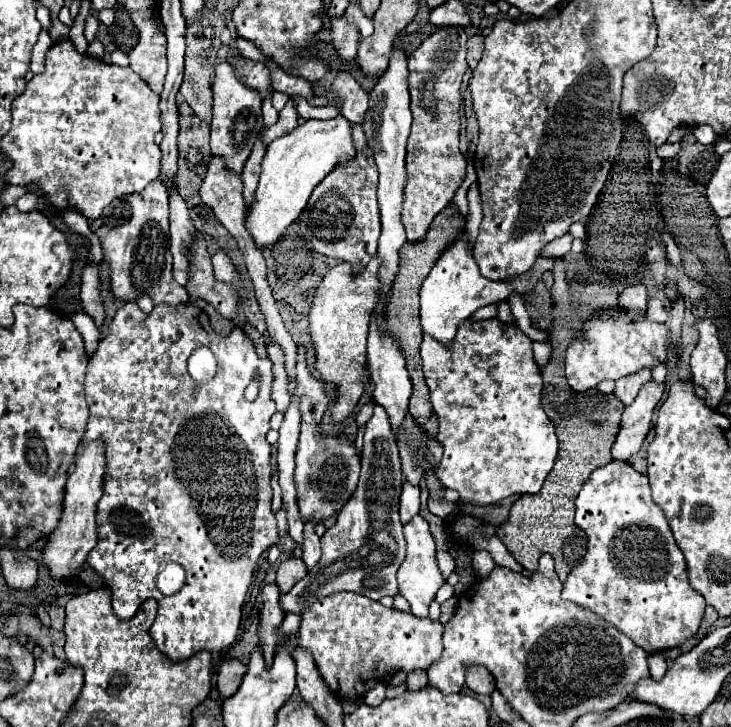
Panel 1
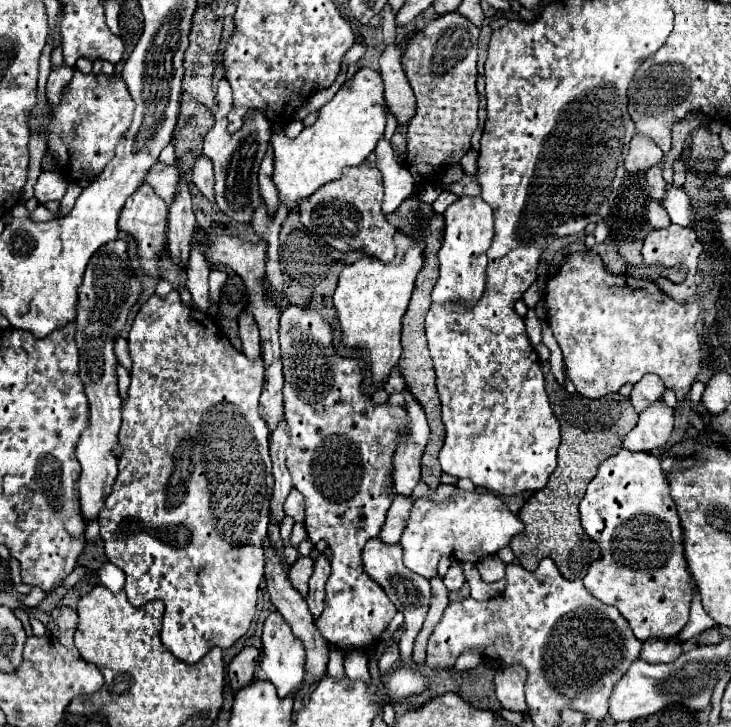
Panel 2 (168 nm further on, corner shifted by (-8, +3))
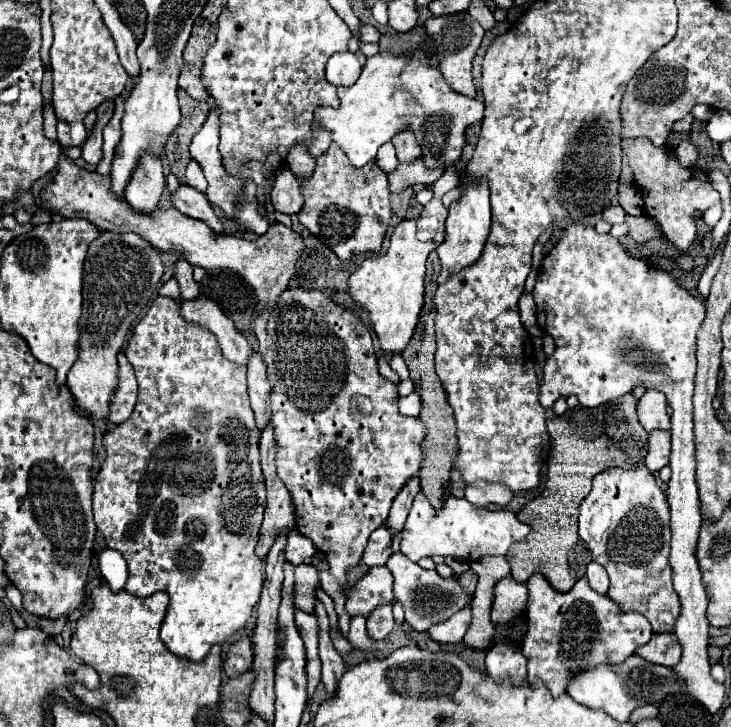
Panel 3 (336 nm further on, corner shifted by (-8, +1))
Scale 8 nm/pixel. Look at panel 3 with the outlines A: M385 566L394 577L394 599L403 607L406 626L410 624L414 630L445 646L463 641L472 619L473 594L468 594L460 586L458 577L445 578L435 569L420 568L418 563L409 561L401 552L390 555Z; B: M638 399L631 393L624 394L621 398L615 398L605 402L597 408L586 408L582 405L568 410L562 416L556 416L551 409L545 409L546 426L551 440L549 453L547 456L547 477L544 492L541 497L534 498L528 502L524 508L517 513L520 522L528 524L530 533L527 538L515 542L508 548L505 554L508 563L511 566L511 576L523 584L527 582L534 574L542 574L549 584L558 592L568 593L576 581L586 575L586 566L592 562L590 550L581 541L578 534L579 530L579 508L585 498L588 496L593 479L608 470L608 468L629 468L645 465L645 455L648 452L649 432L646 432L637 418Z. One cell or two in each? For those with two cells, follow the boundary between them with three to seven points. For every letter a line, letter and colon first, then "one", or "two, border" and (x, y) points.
A: two, border (470, 605), (468, 604), (442, 621), (434, 623), (426, 631), (426, 634)
B: one

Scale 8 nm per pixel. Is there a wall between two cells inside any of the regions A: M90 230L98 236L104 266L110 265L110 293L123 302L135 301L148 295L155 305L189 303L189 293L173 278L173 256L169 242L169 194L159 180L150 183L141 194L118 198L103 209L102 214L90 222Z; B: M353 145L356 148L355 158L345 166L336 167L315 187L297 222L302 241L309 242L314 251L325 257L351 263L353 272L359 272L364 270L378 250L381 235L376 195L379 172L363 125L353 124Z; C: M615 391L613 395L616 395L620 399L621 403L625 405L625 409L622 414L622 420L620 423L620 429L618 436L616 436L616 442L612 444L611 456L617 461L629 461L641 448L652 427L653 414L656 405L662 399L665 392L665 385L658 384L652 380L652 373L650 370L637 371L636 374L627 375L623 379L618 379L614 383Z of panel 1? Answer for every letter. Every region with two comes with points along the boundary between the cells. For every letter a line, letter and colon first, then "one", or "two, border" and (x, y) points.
A: one
B: one
C: two, border (651, 380), (646, 382), (639, 389), (635, 398), (625, 406)

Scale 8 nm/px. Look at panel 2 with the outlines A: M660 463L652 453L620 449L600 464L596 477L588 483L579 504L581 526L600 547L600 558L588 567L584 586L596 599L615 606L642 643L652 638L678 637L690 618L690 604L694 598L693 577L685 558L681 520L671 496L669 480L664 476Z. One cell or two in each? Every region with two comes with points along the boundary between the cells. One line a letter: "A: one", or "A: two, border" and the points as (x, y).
A: one

